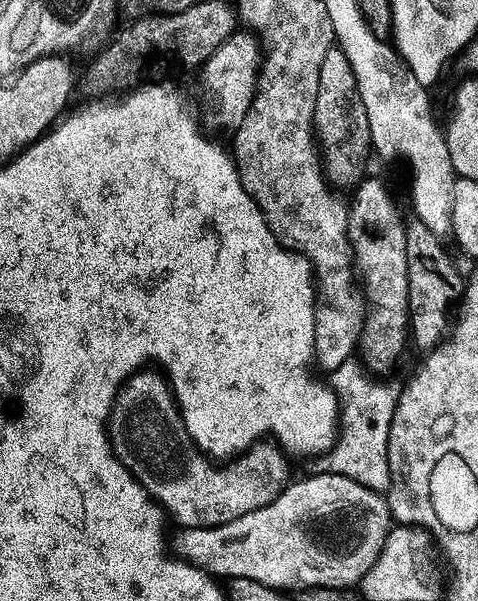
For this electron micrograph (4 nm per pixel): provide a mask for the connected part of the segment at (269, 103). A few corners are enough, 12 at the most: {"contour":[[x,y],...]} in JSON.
{"contour":[[291,23],[233,131],[239,180],[311,262],[314,362],[356,354],[369,304],[349,203],[313,130],[330,23]]}

